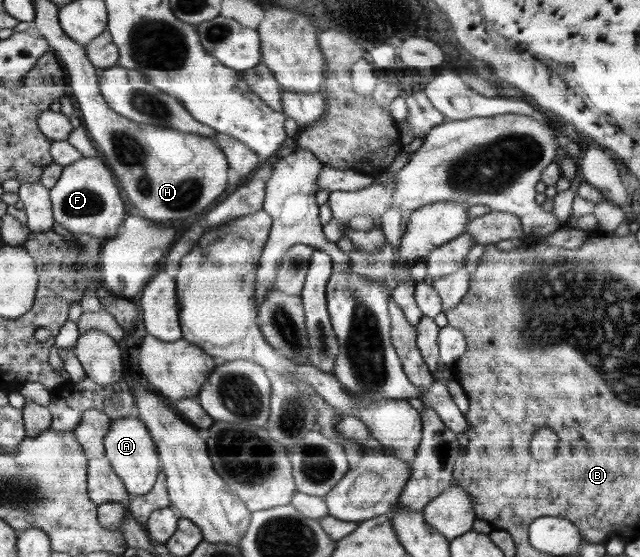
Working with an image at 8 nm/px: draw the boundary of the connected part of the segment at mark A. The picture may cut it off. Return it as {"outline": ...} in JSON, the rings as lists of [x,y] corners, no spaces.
{"outline":[[[131,415],[112,420],[108,433],[104,435],[104,455],[112,471],[122,480],[131,496],[144,495],[154,487],[160,472],[159,455],[153,437],[138,416]]]}

